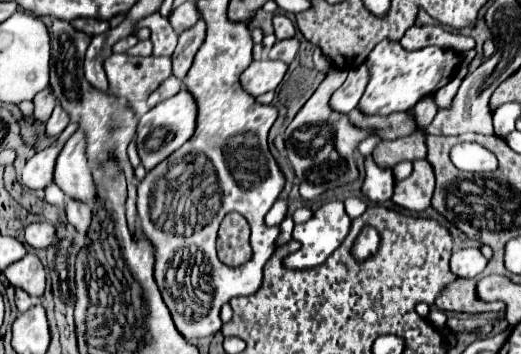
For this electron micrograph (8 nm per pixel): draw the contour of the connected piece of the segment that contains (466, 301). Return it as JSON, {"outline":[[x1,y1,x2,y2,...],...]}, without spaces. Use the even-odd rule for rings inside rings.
{"outline":[[455,280,437,298,437,308,445,312,499,312,505,310,503,302,481,302,475,294,475,284,479,280]]}

